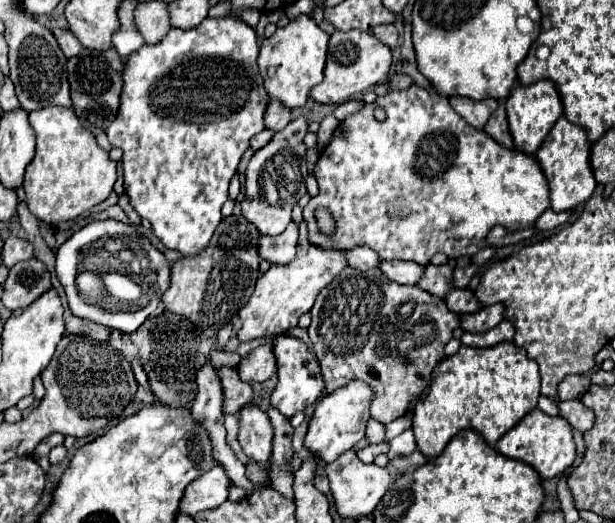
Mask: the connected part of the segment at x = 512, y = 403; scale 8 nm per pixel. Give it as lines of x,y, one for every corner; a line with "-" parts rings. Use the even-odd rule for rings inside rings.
504,341
488,349
472,349
462,345
456,355
444,359
434,369
430,387
414,409
412,431
418,451
432,459
440,455
446,443
462,429
478,431
484,441
494,447
508,429
536,409
538,397
538,365
526,355
524,349
512,341

